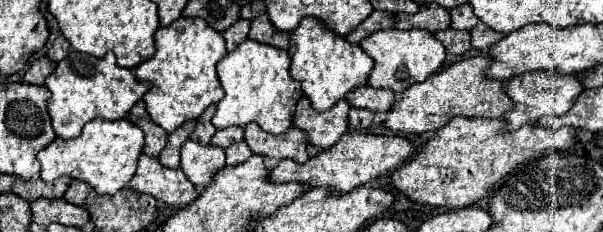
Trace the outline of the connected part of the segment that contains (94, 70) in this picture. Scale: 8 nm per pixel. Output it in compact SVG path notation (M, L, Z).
M70 51L66 59L62 59L54 73L48 75L46 83L52 97L48 99L48 113L52 121L52 129L60 139L74 139L82 133L82 127L92 119L122 119L128 115L128 109L142 99L148 91L148 83L138 81L130 69L116 65L112 53L98 59L92 55Z

